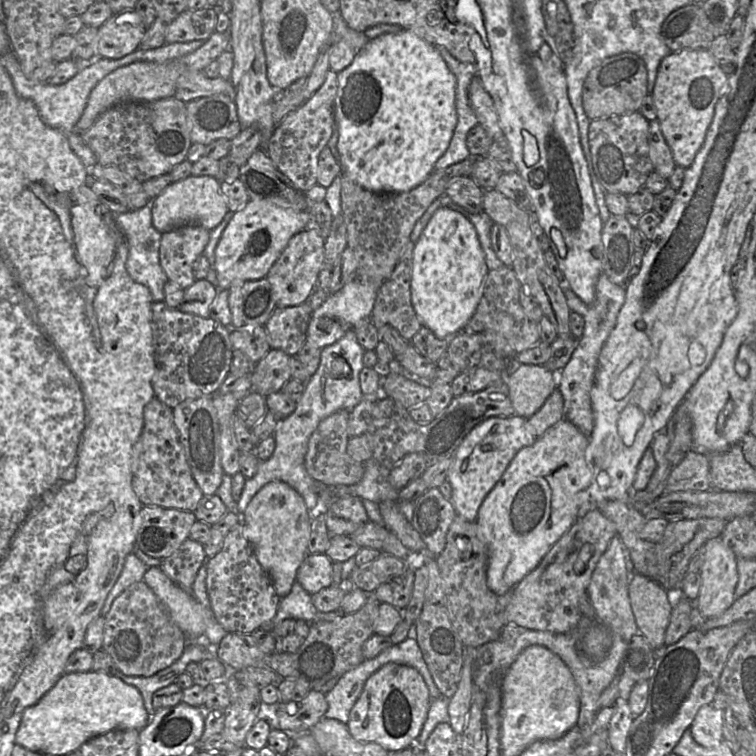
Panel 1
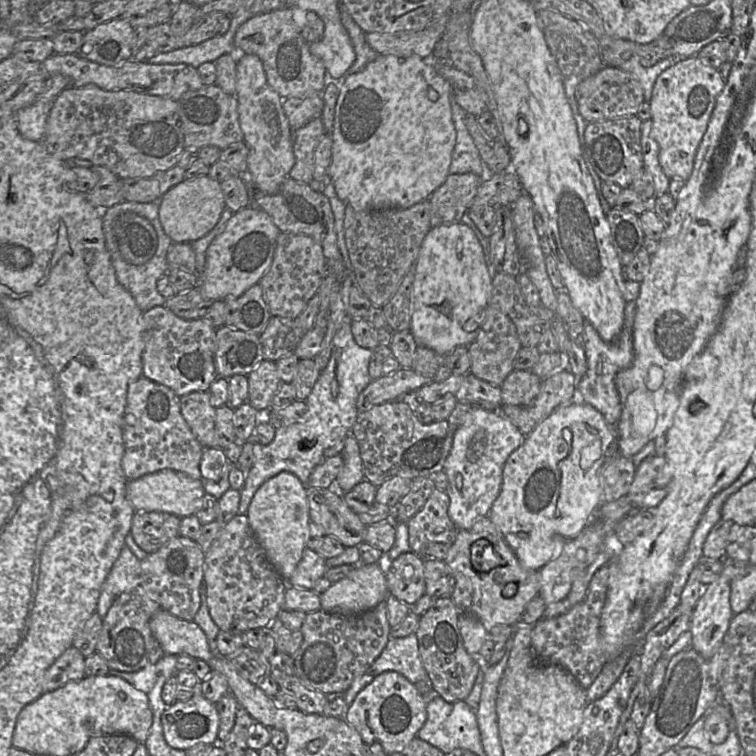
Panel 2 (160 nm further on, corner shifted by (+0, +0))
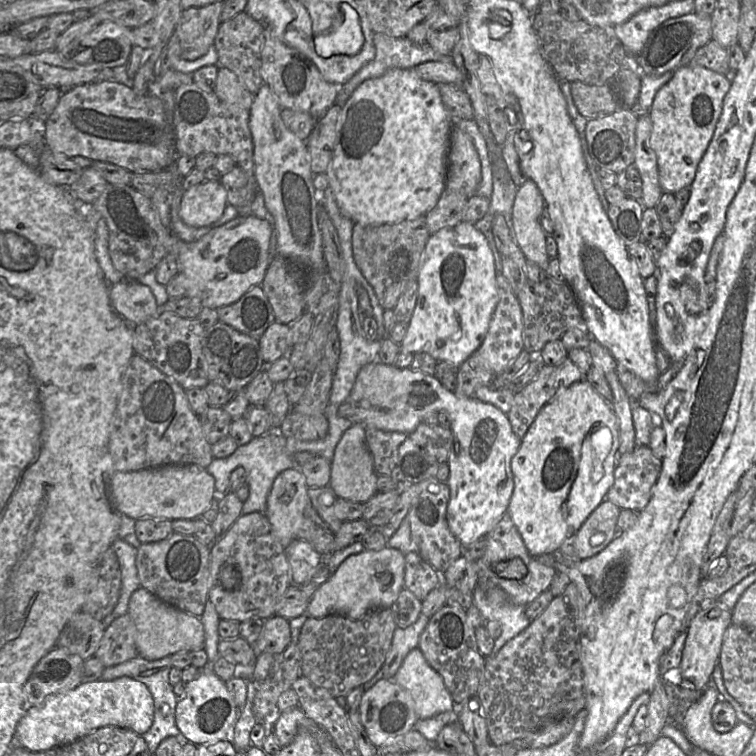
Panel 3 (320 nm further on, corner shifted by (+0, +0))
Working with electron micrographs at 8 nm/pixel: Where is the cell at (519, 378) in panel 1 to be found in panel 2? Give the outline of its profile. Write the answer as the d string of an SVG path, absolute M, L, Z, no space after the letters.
M514 369L501 385L504 405L527 406L540 391L542 379L532 370Z

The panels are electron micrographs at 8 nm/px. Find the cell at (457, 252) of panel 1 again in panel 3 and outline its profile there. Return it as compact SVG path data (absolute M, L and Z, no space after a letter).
M460 222L431 235L423 252L423 261L418 273L418 297L408 331L399 344L400 351L425 352L435 360L460 366L484 341L489 322L498 302L496 269L492 251L487 239L474 224Z

